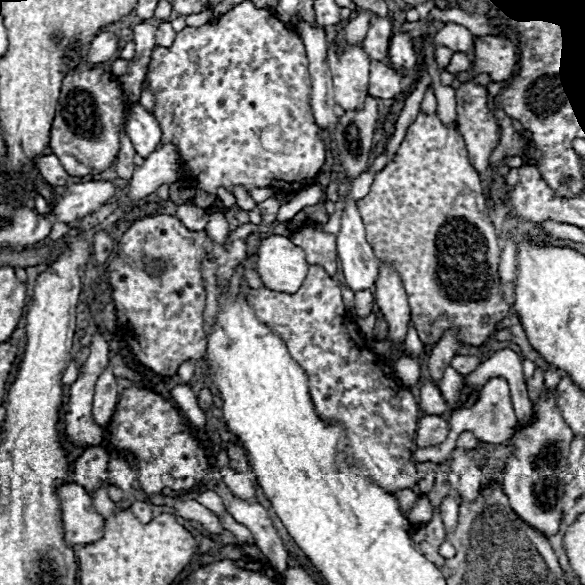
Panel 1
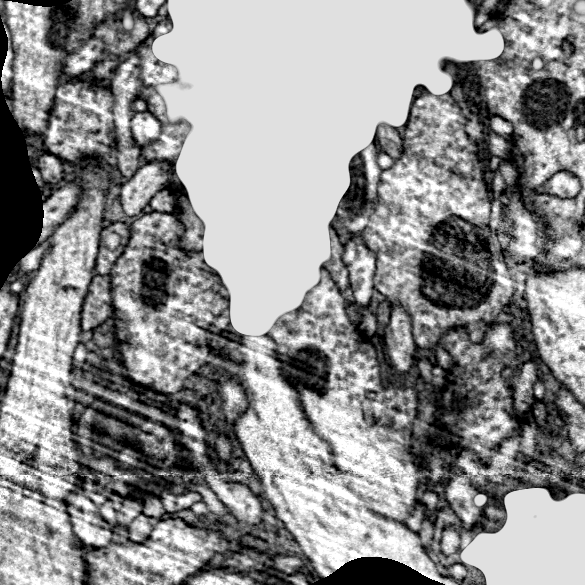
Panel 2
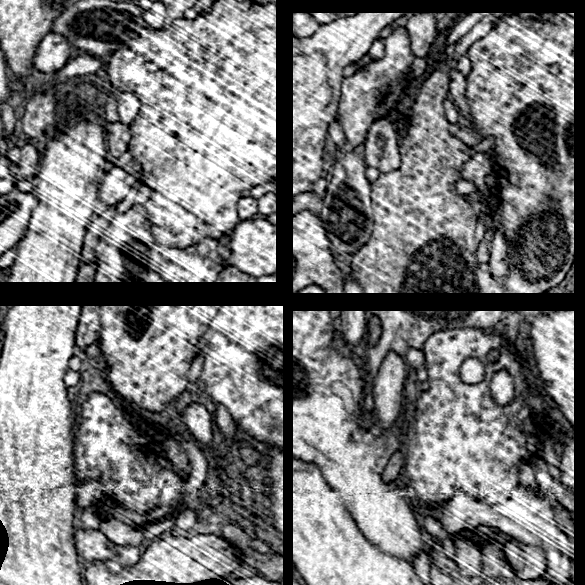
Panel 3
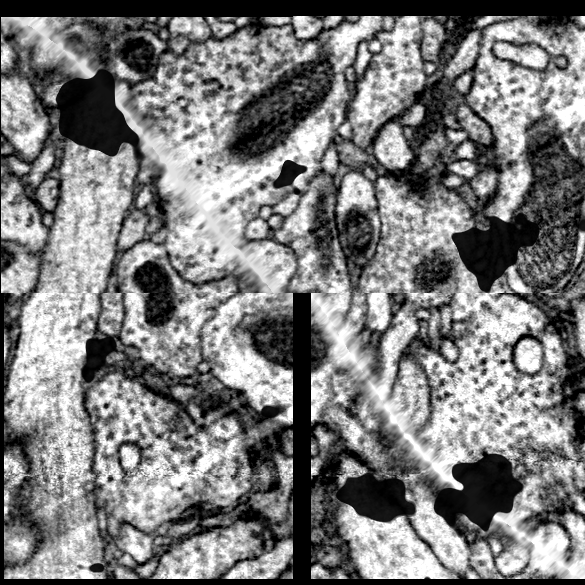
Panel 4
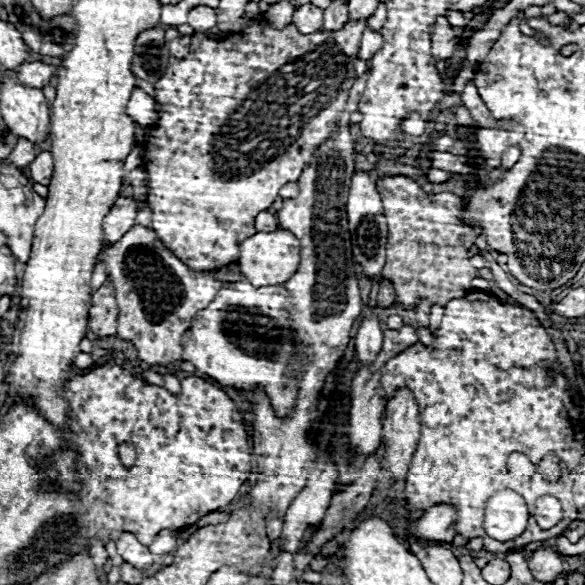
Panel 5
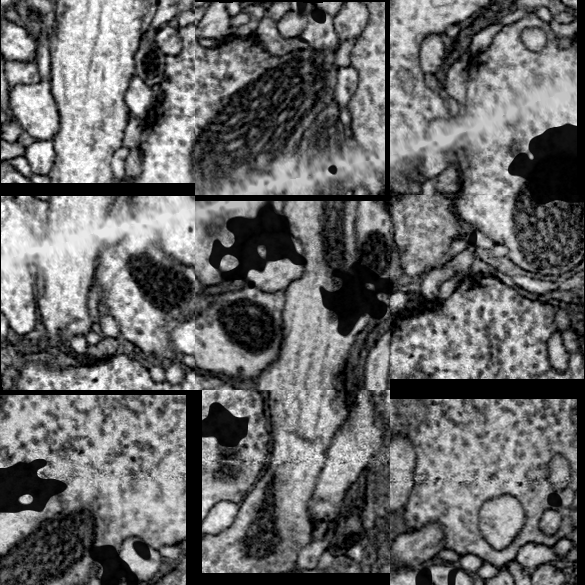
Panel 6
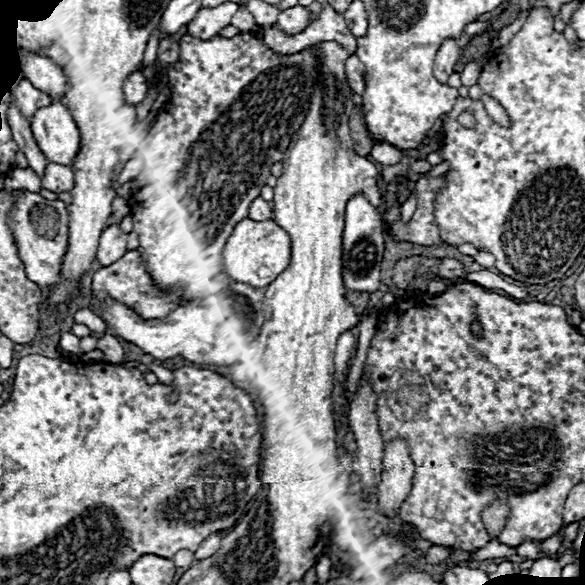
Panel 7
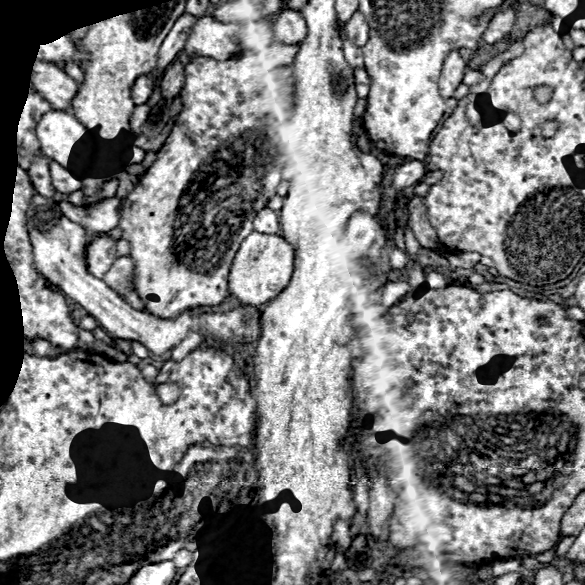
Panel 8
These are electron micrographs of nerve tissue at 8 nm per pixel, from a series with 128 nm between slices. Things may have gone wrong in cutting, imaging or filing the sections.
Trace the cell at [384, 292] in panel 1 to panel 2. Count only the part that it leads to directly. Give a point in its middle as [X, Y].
[400, 343]

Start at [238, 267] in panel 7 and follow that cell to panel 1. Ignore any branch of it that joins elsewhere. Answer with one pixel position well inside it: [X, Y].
[283, 267]

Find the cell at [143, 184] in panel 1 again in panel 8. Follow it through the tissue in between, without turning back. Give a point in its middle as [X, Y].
[103, 251]

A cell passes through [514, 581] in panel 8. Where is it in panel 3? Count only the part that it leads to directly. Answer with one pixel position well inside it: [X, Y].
[467, 555]

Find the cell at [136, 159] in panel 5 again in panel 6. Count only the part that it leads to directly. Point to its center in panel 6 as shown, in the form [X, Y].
[118, 164]

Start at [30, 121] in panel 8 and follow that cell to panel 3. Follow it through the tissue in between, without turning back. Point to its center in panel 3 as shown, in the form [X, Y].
[54, 53]

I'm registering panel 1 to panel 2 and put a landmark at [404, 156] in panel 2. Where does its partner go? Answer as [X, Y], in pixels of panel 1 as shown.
[404, 156]

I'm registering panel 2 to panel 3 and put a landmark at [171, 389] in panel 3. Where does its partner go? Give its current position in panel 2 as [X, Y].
[181, 376]

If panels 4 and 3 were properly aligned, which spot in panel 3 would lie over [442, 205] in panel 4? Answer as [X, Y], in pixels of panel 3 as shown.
[437, 208]

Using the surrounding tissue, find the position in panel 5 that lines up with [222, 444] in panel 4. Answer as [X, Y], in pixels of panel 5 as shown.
[212, 444]

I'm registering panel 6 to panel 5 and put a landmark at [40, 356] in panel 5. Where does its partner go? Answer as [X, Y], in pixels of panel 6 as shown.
[48, 354]

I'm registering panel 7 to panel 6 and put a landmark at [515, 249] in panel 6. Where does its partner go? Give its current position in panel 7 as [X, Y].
[505, 256]

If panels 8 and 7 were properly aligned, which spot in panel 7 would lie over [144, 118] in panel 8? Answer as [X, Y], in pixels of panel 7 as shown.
[136, 104]

